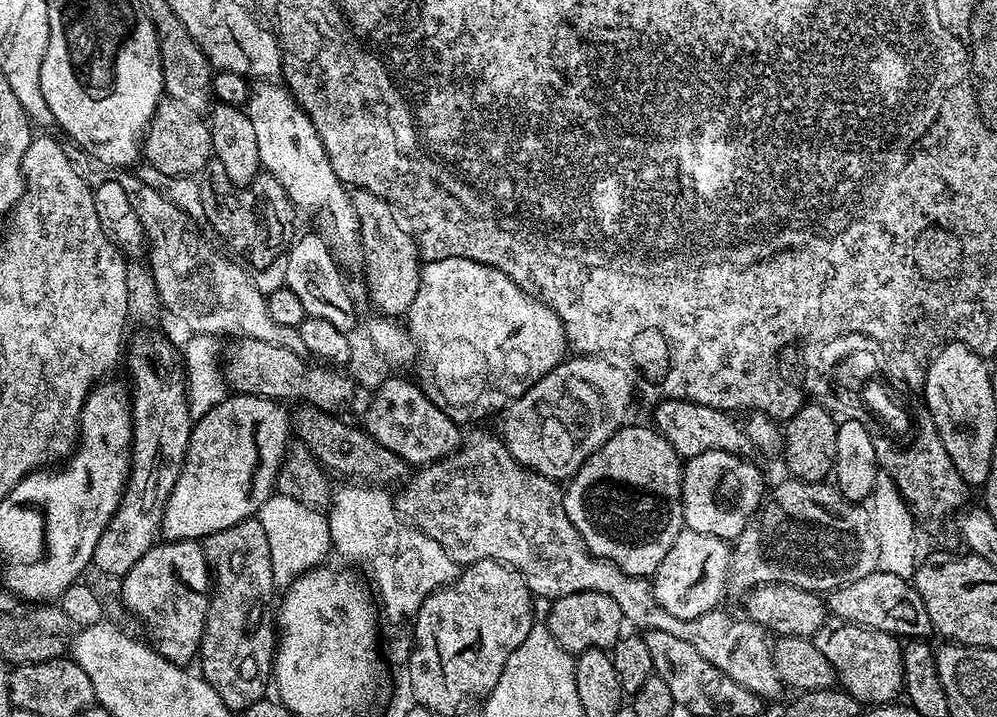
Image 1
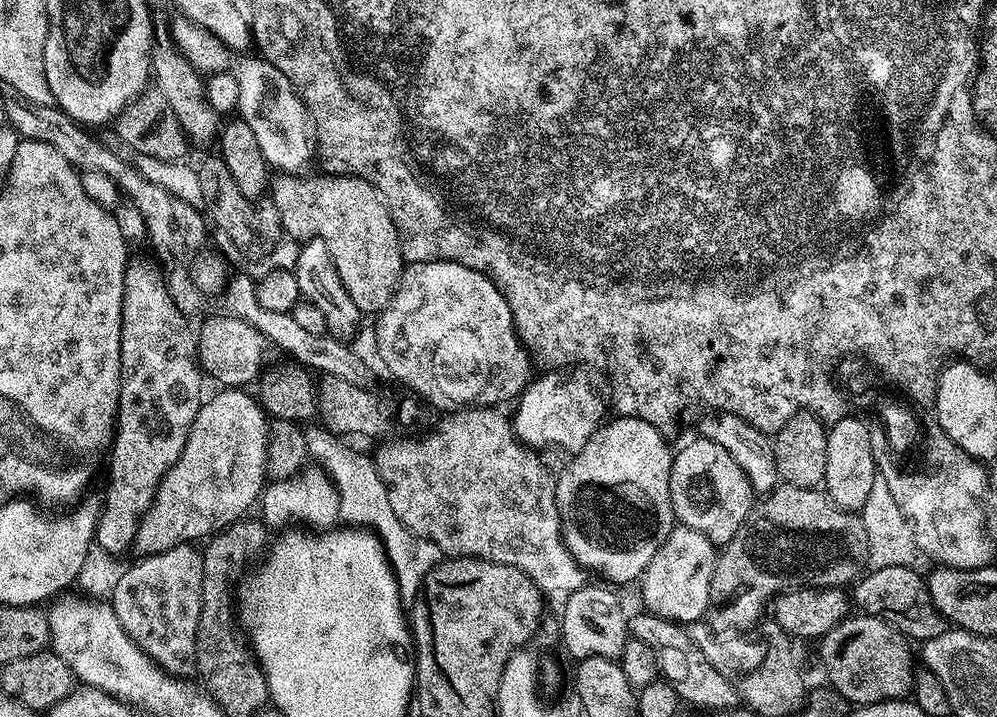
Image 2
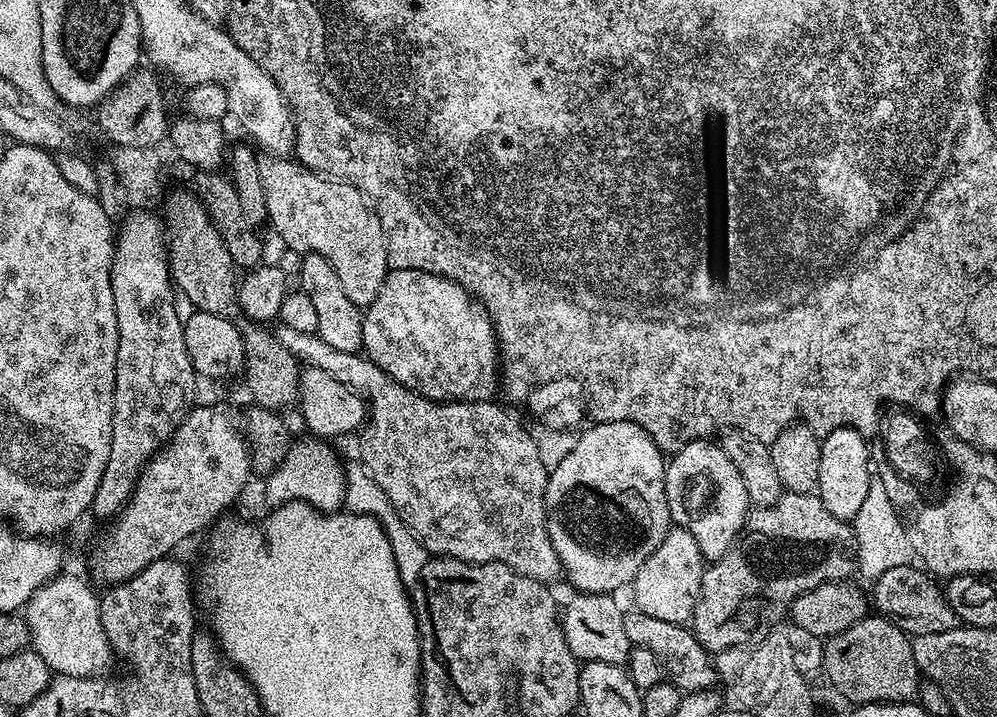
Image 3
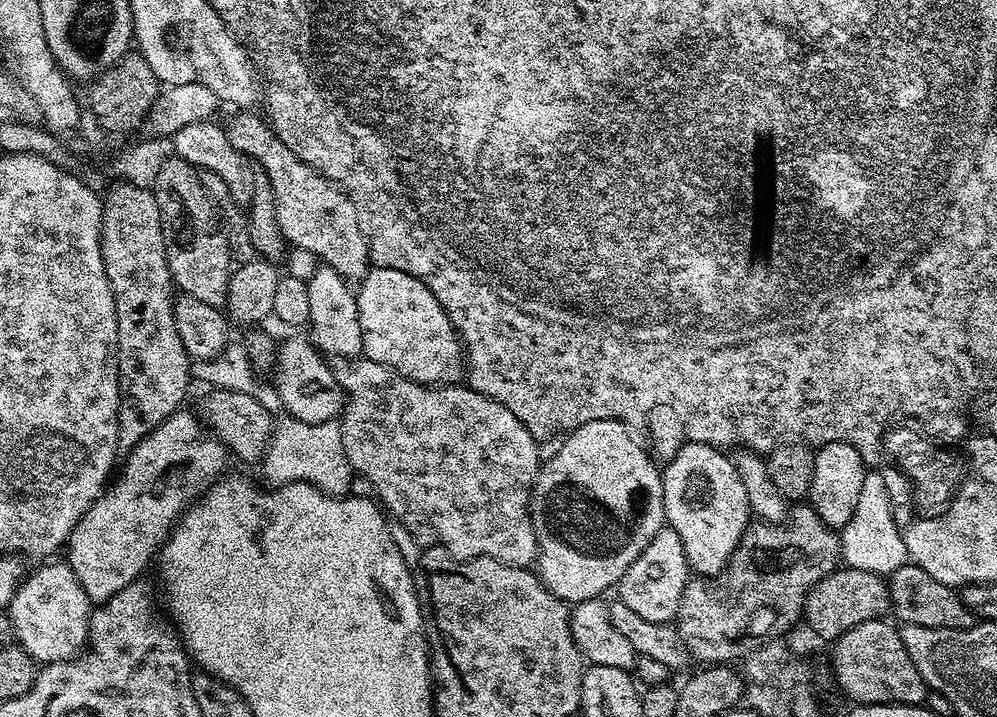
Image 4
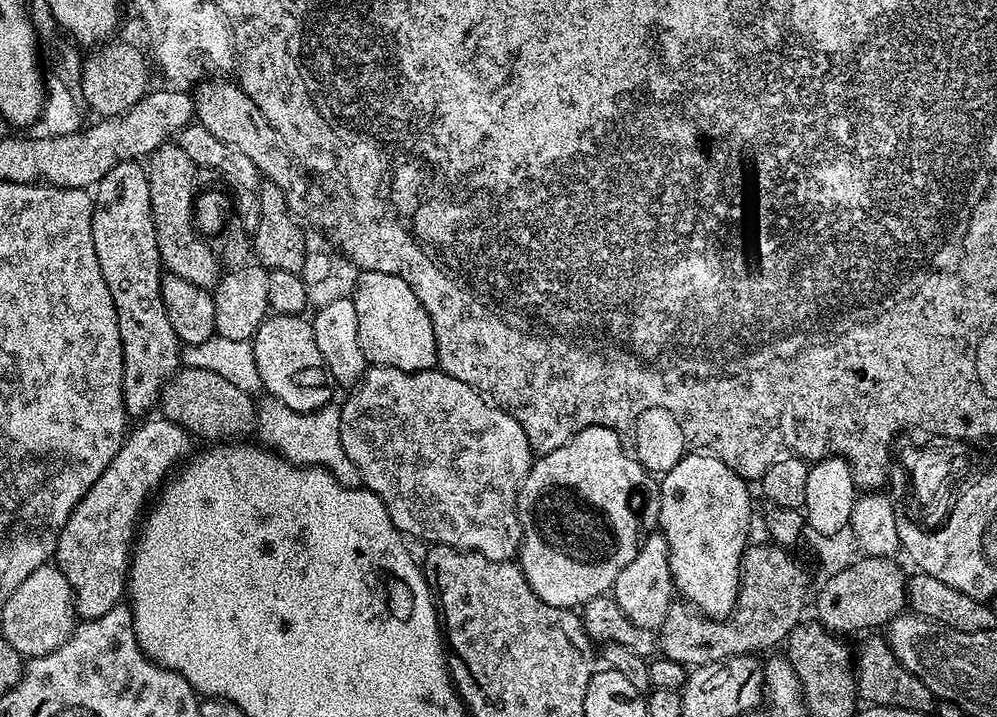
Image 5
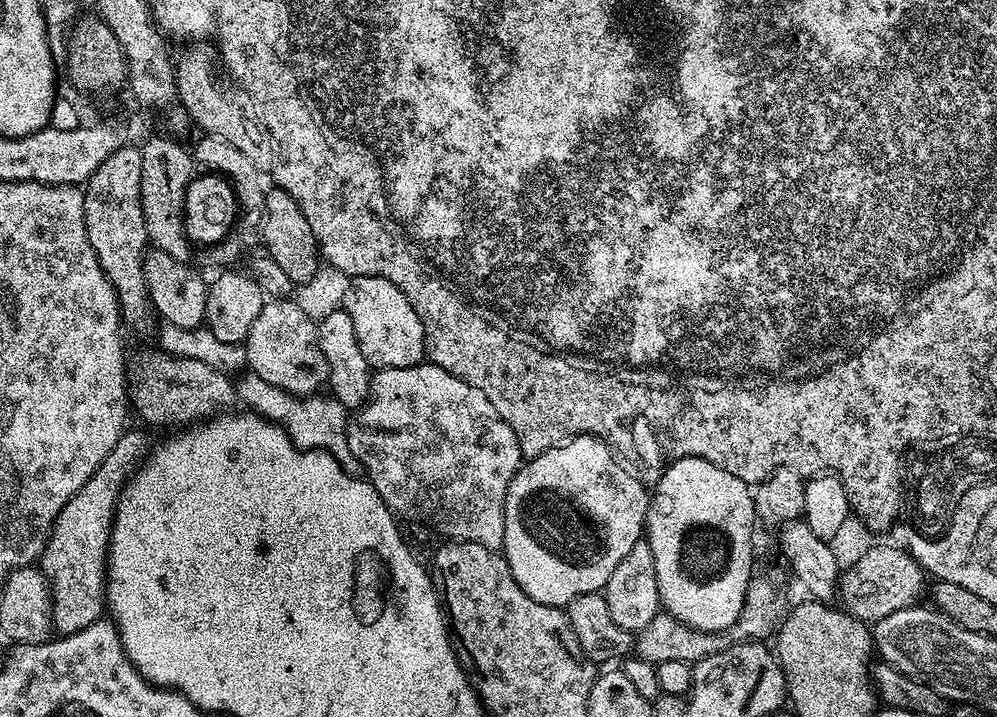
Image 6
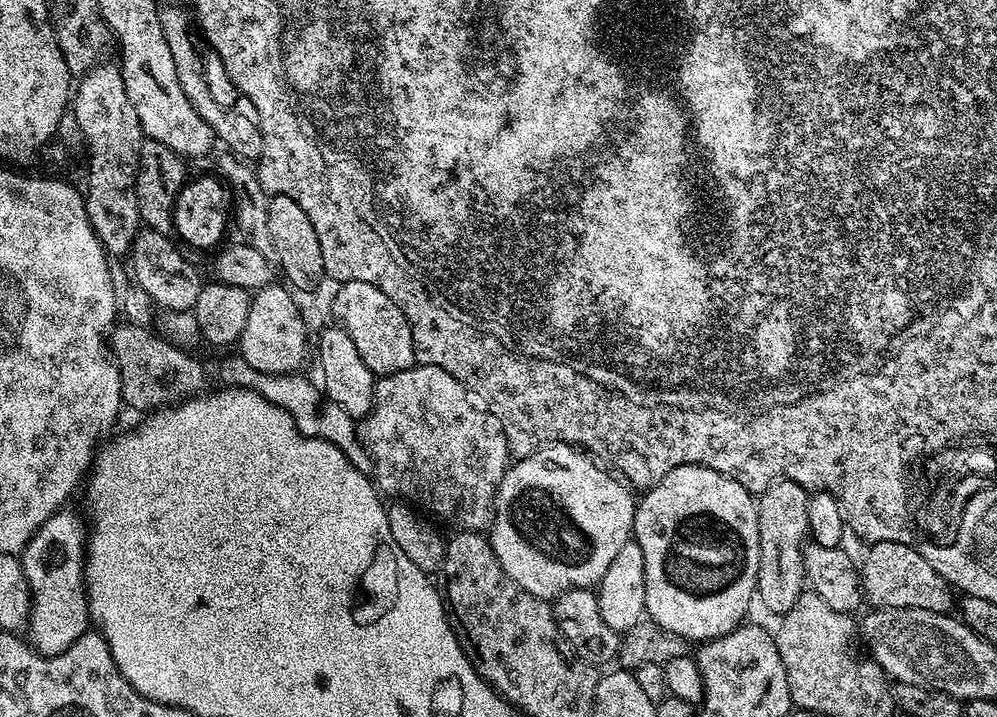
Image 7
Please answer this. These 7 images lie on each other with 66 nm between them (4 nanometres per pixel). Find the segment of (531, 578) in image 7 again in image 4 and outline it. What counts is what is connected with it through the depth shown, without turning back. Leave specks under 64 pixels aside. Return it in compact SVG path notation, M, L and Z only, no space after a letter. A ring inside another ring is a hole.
M595 420L594 422L586 422L581 424L579 428L572 429L563 437L564 445L553 454L552 457L543 461L540 473L536 476L536 485L532 487L532 502L530 505L530 515L532 525L536 531L536 541L538 542L538 575L540 581L545 584L559 600L567 602L569 605L575 606L584 600L594 600L603 597L607 588L615 589L619 585L620 580L626 574L626 570L630 566L630 562L634 562L634 558L638 558L638 554L642 554L642 550L646 550L646 546L650 546L650 542L654 538L654 534L658 534L658 530L665 527L664 518L664 477L661 469L656 469L657 461L650 455L649 449L644 448L635 440L633 429L629 425L623 424L621 420Z

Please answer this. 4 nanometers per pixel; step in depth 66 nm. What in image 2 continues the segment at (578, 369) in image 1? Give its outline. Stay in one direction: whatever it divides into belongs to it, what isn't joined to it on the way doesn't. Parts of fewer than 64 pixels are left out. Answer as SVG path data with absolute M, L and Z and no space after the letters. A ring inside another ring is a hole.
M552 370L549 371L547 374L548 376L544 376L541 378L541 380L533 379L531 383L529 383L528 387L524 389L523 392L520 393L518 397L518 403L520 405L516 408L516 416L513 415L511 417L512 421L512 427L516 429L516 436L524 445L527 447L533 449L533 450L541 450L540 448L565 448L566 451L568 451L568 454L575 454L578 452L581 452L581 450L584 449L586 446L586 442L588 439L591 438L593 434L595 434L596 429L601 427L605 423L606 415L604 416L604 404L606 408L606 400L604 397L604 400L602 397L599 396L598 393L596 393L596 388L594 385L591 384L590 381L587 380L584 376L564 376L568 374L561 374L559 371Z

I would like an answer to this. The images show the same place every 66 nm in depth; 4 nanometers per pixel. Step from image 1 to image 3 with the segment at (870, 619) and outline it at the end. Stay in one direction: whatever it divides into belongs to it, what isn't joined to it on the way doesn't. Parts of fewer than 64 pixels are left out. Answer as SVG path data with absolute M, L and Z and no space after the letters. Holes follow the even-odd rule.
M912 564L897 566L887 570L874 580L876 589L871 589L870 596L879 615L907 632L909 637L922 634L942 634L946 630L961 627L962 621L950 606L945 589L923 567Z

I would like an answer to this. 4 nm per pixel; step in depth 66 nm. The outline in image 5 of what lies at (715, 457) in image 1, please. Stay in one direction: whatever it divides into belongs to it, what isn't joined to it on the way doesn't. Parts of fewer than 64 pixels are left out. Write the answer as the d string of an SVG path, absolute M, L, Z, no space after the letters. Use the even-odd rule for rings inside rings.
M693 452L683 456L669 472L663 473L662 479L658 484L660 490L660 518L658 521L658 530L664 535L665 544L668 547L669 572L672 575L672 586L677 593L680 592L685 601L691 607L695 608L701 616L708 616L712 620L723 620L732 615L732 611L736 608L736 600L740 597L740 563L744 557L744 549L750 543L748 537L748 523L752 520L752 496L748 493L750 488L749 481L743 476L739 476L734 470L730 470L730 466L726 466L726 462L722 462L713 456L705 456L702 452Z

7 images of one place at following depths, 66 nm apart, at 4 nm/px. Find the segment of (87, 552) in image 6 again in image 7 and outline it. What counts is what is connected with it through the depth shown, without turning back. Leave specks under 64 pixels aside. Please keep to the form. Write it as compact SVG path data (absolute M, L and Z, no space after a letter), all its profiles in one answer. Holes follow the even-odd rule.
M61 510L52 515L37 530L19 557L33 602L26 625L26 640L44 656L62 654L90 628L88 590L84 578L86 524L68 511Z

